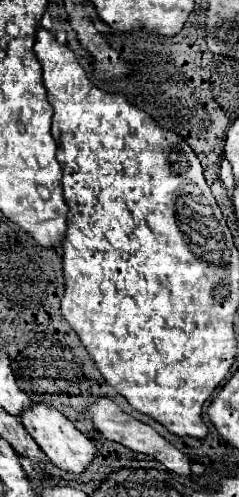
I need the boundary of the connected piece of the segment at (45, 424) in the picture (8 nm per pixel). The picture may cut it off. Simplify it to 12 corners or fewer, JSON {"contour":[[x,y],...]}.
{"contour":[[30,403],[22,425],[60,469],[80,475],[92,441],[58,409]]}

